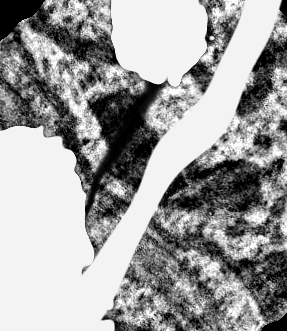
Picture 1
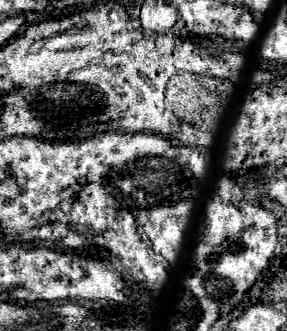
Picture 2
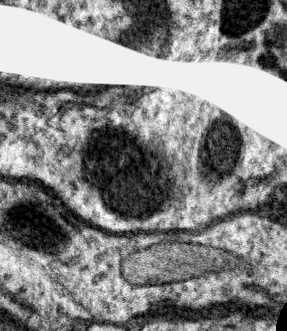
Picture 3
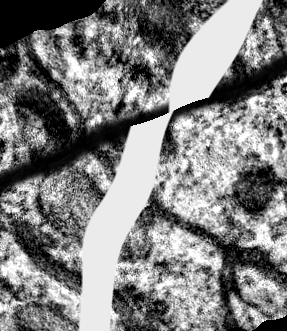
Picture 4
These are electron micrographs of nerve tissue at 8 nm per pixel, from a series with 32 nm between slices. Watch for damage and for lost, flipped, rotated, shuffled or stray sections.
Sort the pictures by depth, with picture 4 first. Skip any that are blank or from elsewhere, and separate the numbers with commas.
4, 2, 3, 1

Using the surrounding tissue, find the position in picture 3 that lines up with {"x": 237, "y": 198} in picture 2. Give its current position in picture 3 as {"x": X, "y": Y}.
{"x": 263, "y": 187}

